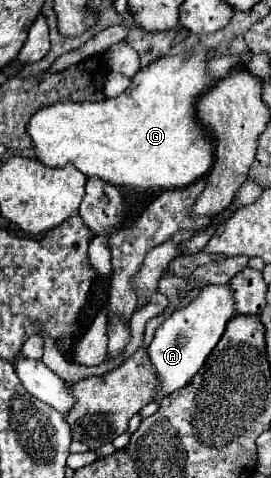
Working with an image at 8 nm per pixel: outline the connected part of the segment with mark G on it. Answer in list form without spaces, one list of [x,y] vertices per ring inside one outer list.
[[[201,49],[201,51],[193,51],[193,53],[187,53],[187,55],[175,55],[175,57],[163,57],[147,67],[143,67],[131,81],[131,87],[127,91],[123,91],[119,97],[113,97],[113,99],[103,99],[103,101],[85,101],[85,103],[57,103],[57,105],[51,105],[51,107],[43,107],[39,109],[27,123],[27,133],[33,141],[33,149],[35,149],[35,159],[41,161],[43,165],[47,167],[65,167],[65,165],[73,165],[77,167],[85,177],[97,177],[109,185],[115,185],[115,187],[137,187],[137,189],[159,189],[159,191],[167,191],[167,189],[181,189],[181,187],[187,187],[191,185],[193,181],[201,179],[203,173],[209,171],[211,163],[213,163],[213,145],[211,145],[211,137],[205,133],[205,129],[199,129],[201,125],[197,123],[197,117],[195,117],[195,101],[197,97],[207,91],[211,85],[213,85],[213,79],[209,79],[205,75],[205,65],[207,65],[209,57],[207,57],[207,49]]]

